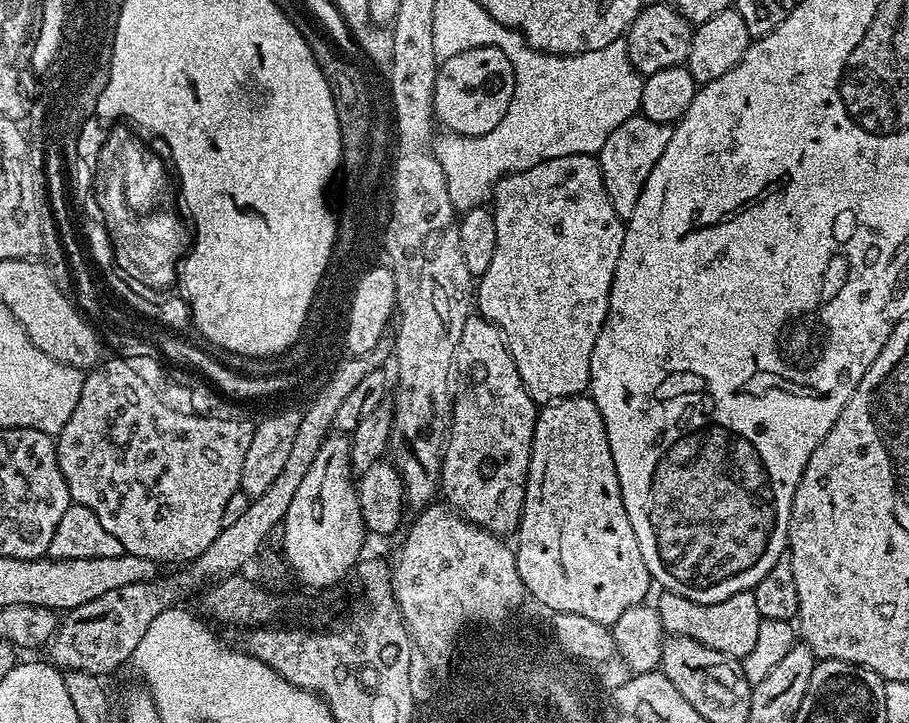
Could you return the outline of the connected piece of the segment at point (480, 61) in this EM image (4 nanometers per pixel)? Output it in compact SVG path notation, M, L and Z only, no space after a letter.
M471 48L465 52L453 52L449 60L437 67L432 110L437 121L444 123L449 132L460 136L486 134L502 122L506 106L514 98L514 70L510 58L502 50L493 48Z

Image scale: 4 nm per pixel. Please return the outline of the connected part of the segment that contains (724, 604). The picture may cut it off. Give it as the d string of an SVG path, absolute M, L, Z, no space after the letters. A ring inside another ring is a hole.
M751 590L739 592L713 604L687 600L673 592L661 591L659 595L654 601L654 607L668 636L692 638L694 642L710 646L710 650L718 650L729 658L743 658L750 654L750 650L754 650L761 619L758 614L758 602L754 602Z

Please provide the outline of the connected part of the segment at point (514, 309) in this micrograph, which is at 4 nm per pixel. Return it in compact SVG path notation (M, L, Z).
M574 154L566 158L550 158L538 166L530 166L530 170L516 172L513 176L504 176L496 183L490 207L494 218L494 231L498 233L498 243L494 245L494 258L486 269L486 274L479 277L474 288L474 304L479 315L485 316L503 334L508 344L508 352L514 358L514 366L522 378L522 386L536 405L543 406L564 400L567 396L587 393L590 382L590 354L594 354L594 342L598 342L598 334L606 318L606 310L610 302L610 286L614 282L618 254L622 254L625 226L625 221L620 220L618 214L614 214L614 206L610 206L610 194L606 194L606 186L602 182L599 159L595 155L583 156L582 154Z

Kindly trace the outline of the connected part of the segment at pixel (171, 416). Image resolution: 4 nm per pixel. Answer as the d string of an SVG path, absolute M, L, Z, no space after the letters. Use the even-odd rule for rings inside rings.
M112 358L116 360L101 359L95 368L85 375L82 382L82 394L78 398L78 406L74 406L74 414L62 426L60 435L55 437L56 457L58 458L58 470L62 470L62 478L66 478L66 486L70 490L70 498L73 504L86 506L102 522L102 527L118 542L122 542L125 553L138 558L155 560L157 565L172 564L168 566L183 566L199 558L202 550L218 538L220 531L224 529L224 515L226 514L226 502L235 492L240 491L240 479L242 478L242 461L246 459L246 449L250 446L253 425L235 425L223 423L221 419L211 417L196 417L194 414L182 414L167 403L167 401L152 389L151 383L145 381L134 369L129 361L124 358Z

